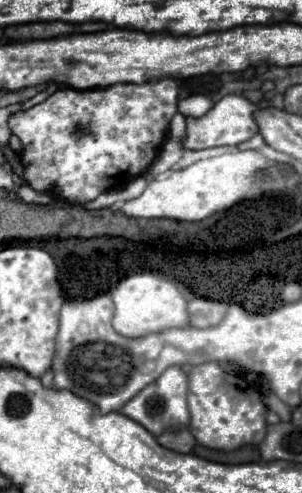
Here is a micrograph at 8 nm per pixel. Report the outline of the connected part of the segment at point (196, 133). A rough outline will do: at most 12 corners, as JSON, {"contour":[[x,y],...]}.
{"contour":[[227,94],[185,118],[185,150],[231,146],[257,134],[257,104]]}

